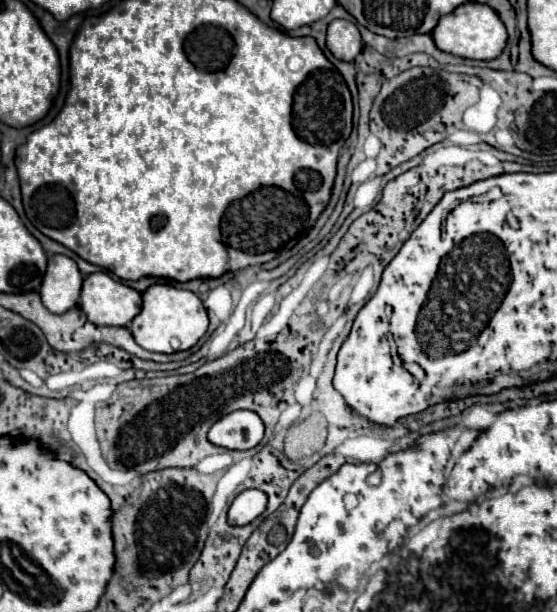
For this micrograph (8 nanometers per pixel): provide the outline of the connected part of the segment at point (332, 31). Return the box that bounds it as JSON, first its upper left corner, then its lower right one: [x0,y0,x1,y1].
[326,19,362,61]

